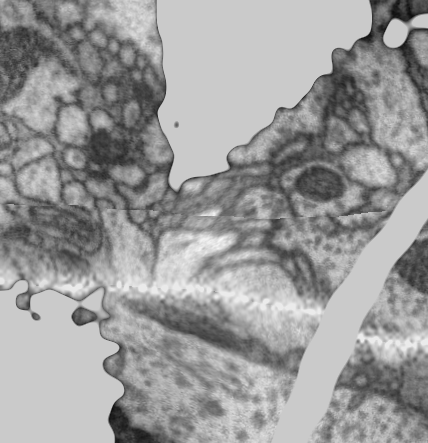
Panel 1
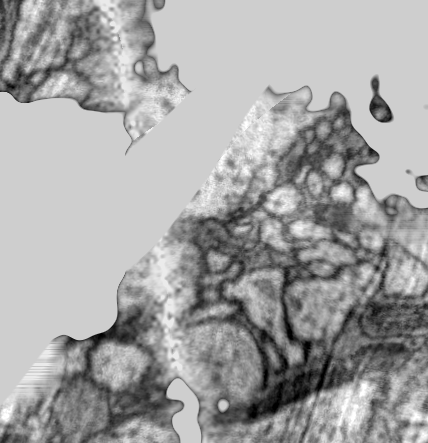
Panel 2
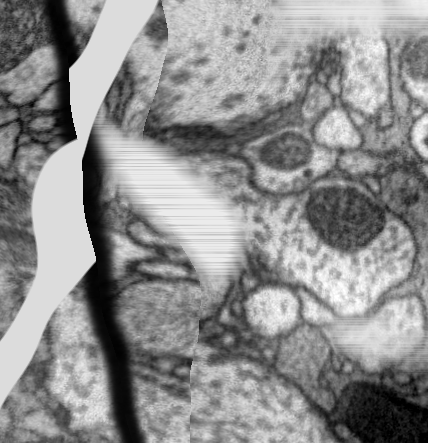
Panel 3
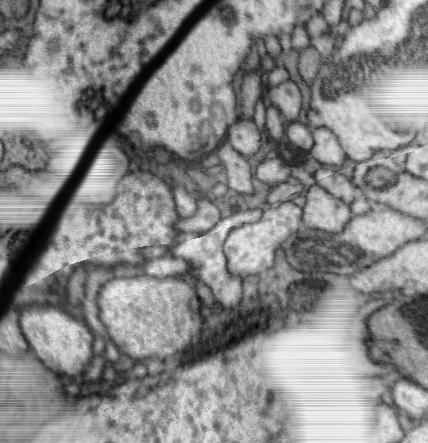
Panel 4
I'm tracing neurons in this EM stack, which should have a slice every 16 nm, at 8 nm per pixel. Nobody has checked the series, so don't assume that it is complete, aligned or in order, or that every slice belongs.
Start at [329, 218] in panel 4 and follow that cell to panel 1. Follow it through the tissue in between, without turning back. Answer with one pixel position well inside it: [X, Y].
[41, 182]

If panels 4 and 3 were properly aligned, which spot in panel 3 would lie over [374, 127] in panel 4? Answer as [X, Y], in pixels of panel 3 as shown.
[18, 73]

